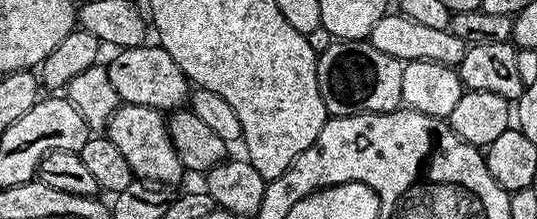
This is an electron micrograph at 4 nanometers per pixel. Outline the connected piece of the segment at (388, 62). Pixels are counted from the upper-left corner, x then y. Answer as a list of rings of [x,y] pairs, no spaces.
[[[334,40],[316,59],[316,75],[322,100],[333,118],[355,114],[385,114],[402,106],[404,63],[387,52],[378,52],[371,40]]]

